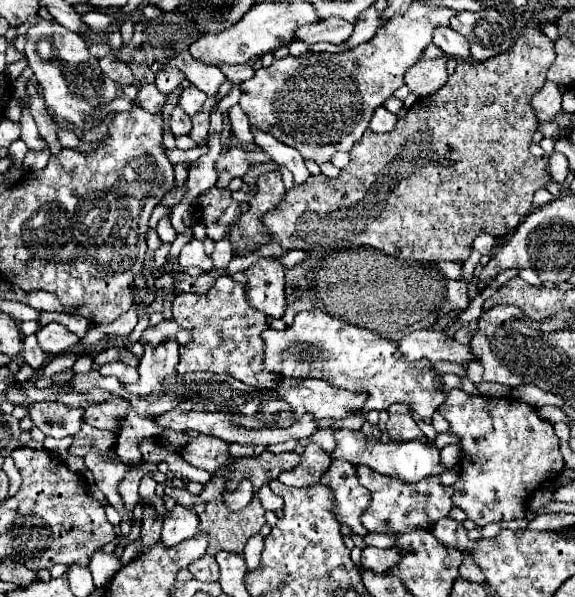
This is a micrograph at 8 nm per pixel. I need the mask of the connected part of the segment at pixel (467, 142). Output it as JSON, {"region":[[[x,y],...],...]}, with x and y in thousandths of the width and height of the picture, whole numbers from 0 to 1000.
{"region":[[[930,40],[913,47],[913,57],[903,60],[896,77],[889,84],[882,84],[882,90],[868,90],[868,94],[850,97],[847,104],[833,104],[833,107],[798,101],[791,121],[781,127],[781,137],[767,151],[760,151],[757,157],[729,164],[711,181],[708,194],[690,204],[687,218],[680,218],[673,224],[652,224],[645,218],[635,218],[628,235],[617,238],[617,245],[610,248],[610,268],[607,268],[607,278],[600,285],[593,285],[593,291],[590,291],[593,298],[569,298],[569,295],[555,291],[555,295],[534,298],[527,308],[513,308],[506,318],[499,318],[489,342],[482,348],[475,348],[471,355],[464,355],[454,365],[454,372],[464,379],[464,385],[475,395],[477,404],[485,405],[492,415],[534,422],[537,425],[534,439],[541,439],[548,446],[548,456],[558,456],[558,452],[569,456],[576,449],[593,449],[593,439],[614,436],[614,425],[624,425],[624,419],[638,419],[638,415],[673,422],[680,432],[687,432],[694,439],[715,439],[715,442],[729,442],[729,446],[739,446],[746,439],[767,439],[767,436],[807,441],[816,432],[819,419],[823,419],[823,402],[837,389],[847,389],[847,392],[857,392],[857,395],[889,392],[899,382],[899,375],[927,352],[927,345],[923,345],[927,342],[927,325],[937,315],[948,315],[958,302],[955,288],[951,288],[951,268],[927,261],[920,255],[920,245],[923,245],[927,221],[934,218],[934,191],[923,181],[923,164],[944,147],[948,124],[951,124],[962,101],[965,101],[962,70]]]}

